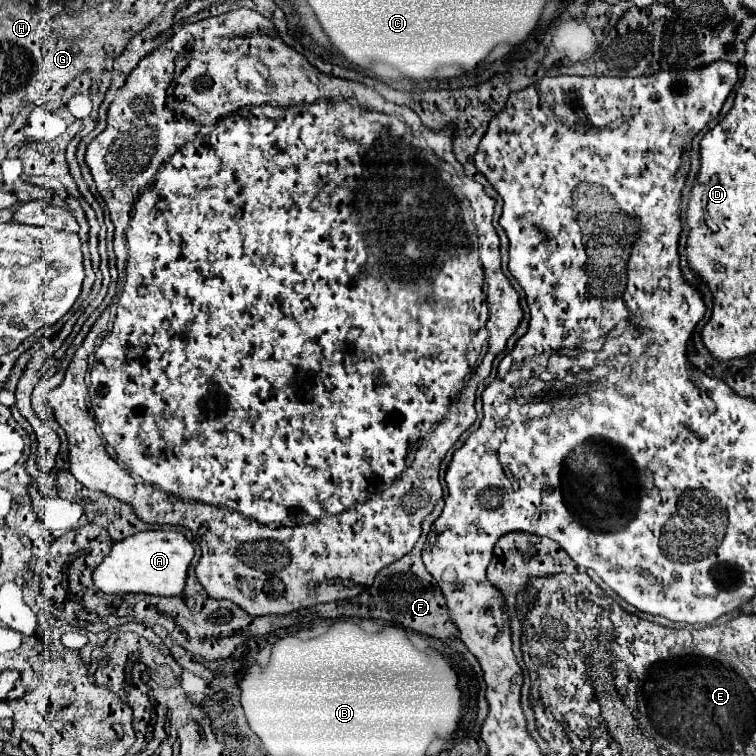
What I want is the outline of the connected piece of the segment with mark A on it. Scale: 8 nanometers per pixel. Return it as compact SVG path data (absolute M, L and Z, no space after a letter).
M144 530L112 544L110 554L92 572L94 584L106 594L144 592L154 596L178 596L186 584L188 564L194 548L176 530Z

